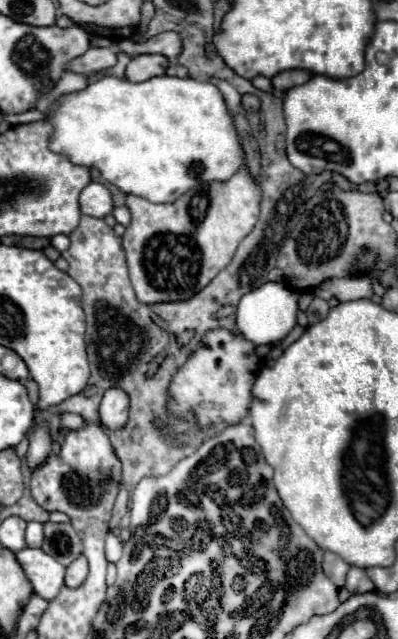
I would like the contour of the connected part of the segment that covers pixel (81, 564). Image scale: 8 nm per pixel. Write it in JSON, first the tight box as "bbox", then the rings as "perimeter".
{"bbox":[65,556,89,588],"perimeter":[[[79,556],[75,562],[71,562],[67,566],[67,574],[65,574],[65,586],[69,588],[79,588],[79,584],[83,584],[83,580],[87,578],[89,572],[89,564],[85,556]]]}

